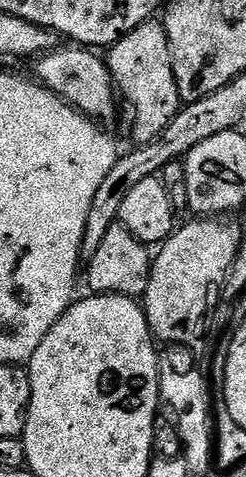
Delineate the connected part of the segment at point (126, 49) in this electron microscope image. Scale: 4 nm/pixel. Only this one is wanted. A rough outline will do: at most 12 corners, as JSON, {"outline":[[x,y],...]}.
{"outline":[[154,18],[110,45],[135,145],[157,138],[184,104],[166,25]]}

